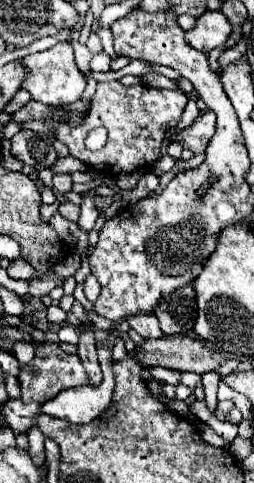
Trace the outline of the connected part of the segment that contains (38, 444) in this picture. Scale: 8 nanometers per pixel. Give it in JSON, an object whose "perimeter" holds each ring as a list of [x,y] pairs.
{"perimeter":[[[33,429],[29,435],[29,451],[35,455],[35,465],[45,463],[45,449],[43,449],[43,435],[39,429]]]}

